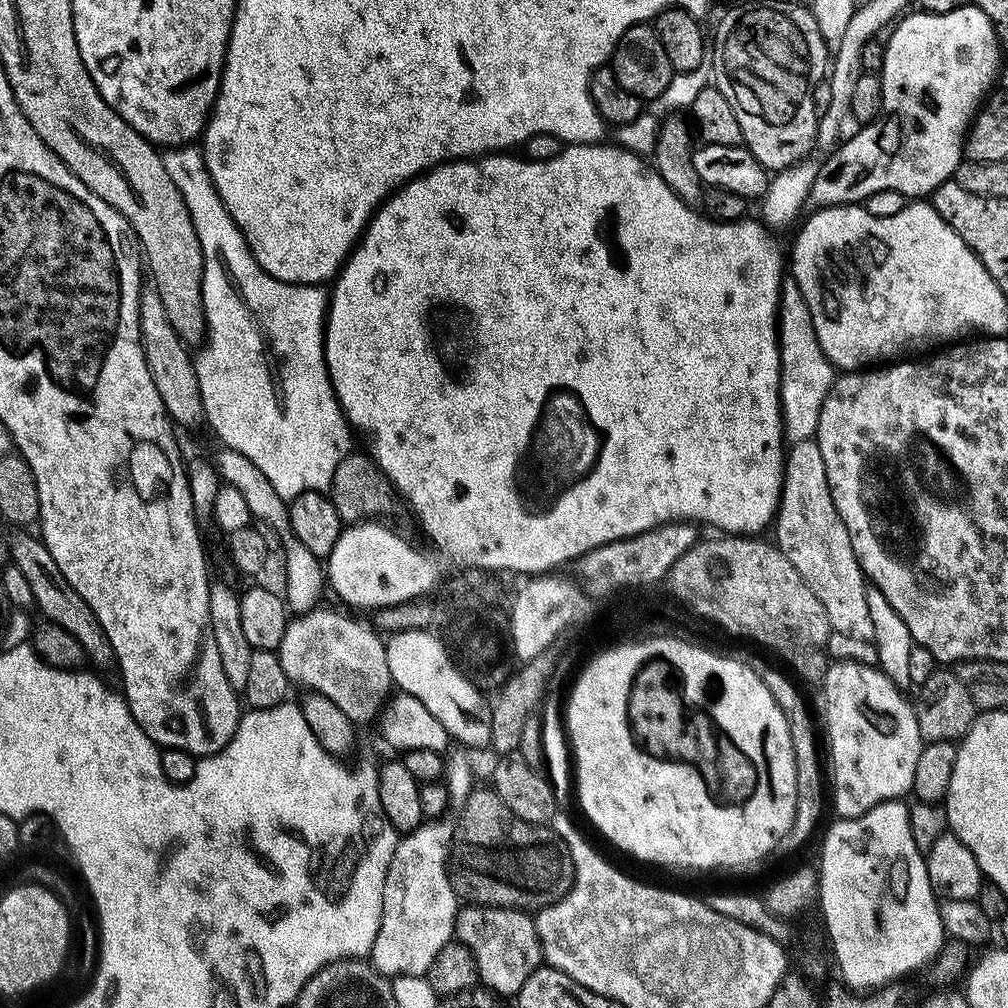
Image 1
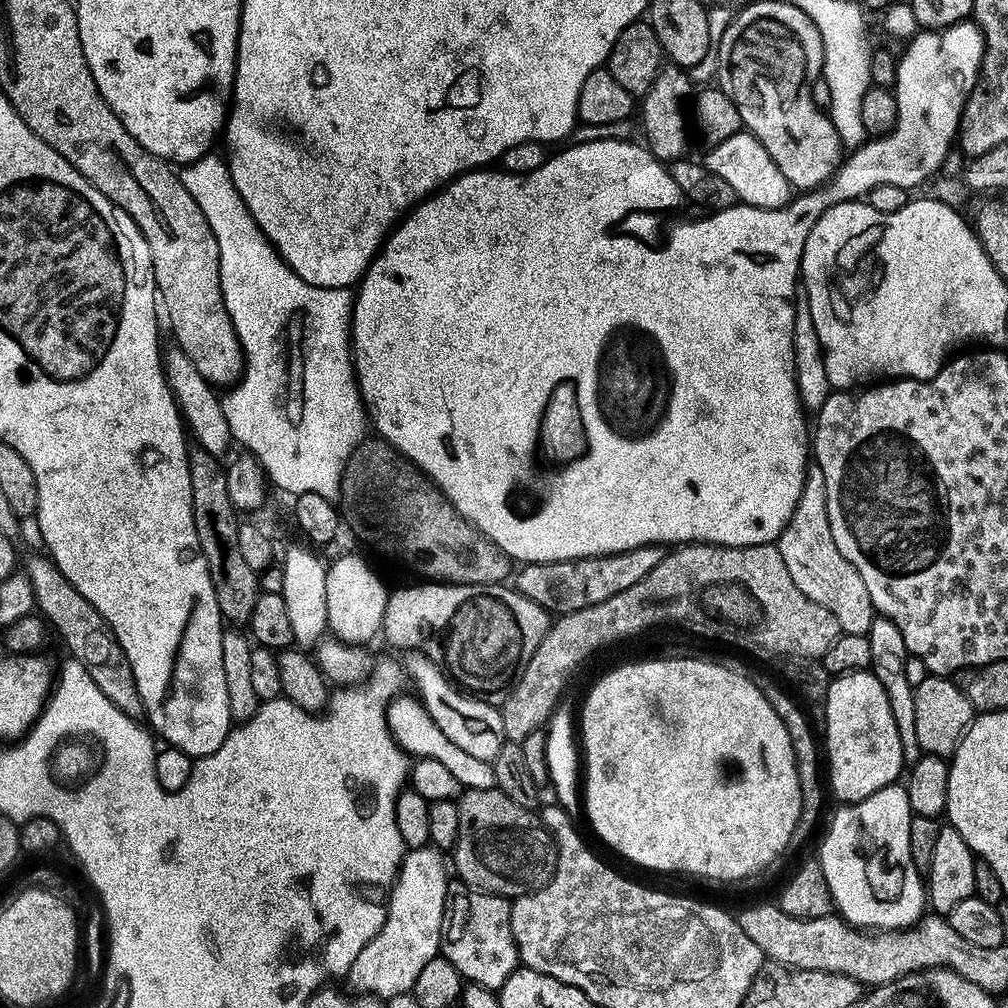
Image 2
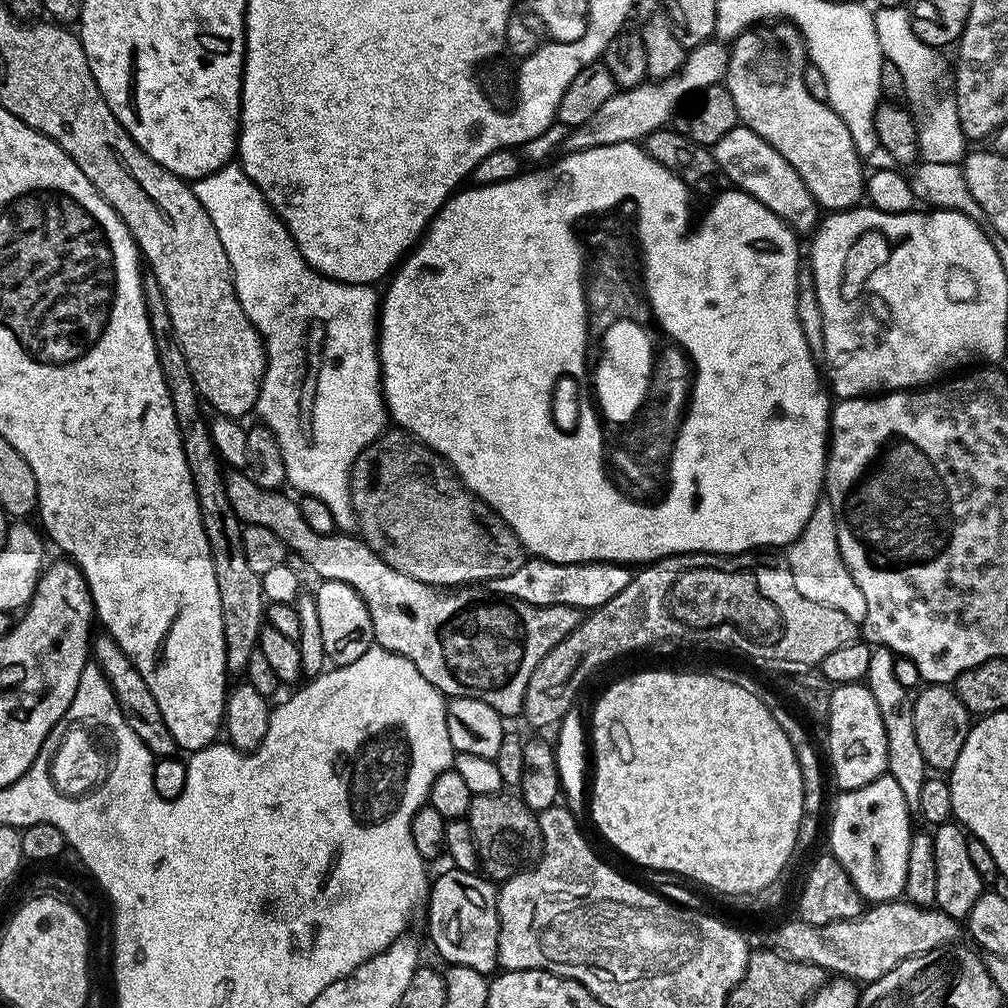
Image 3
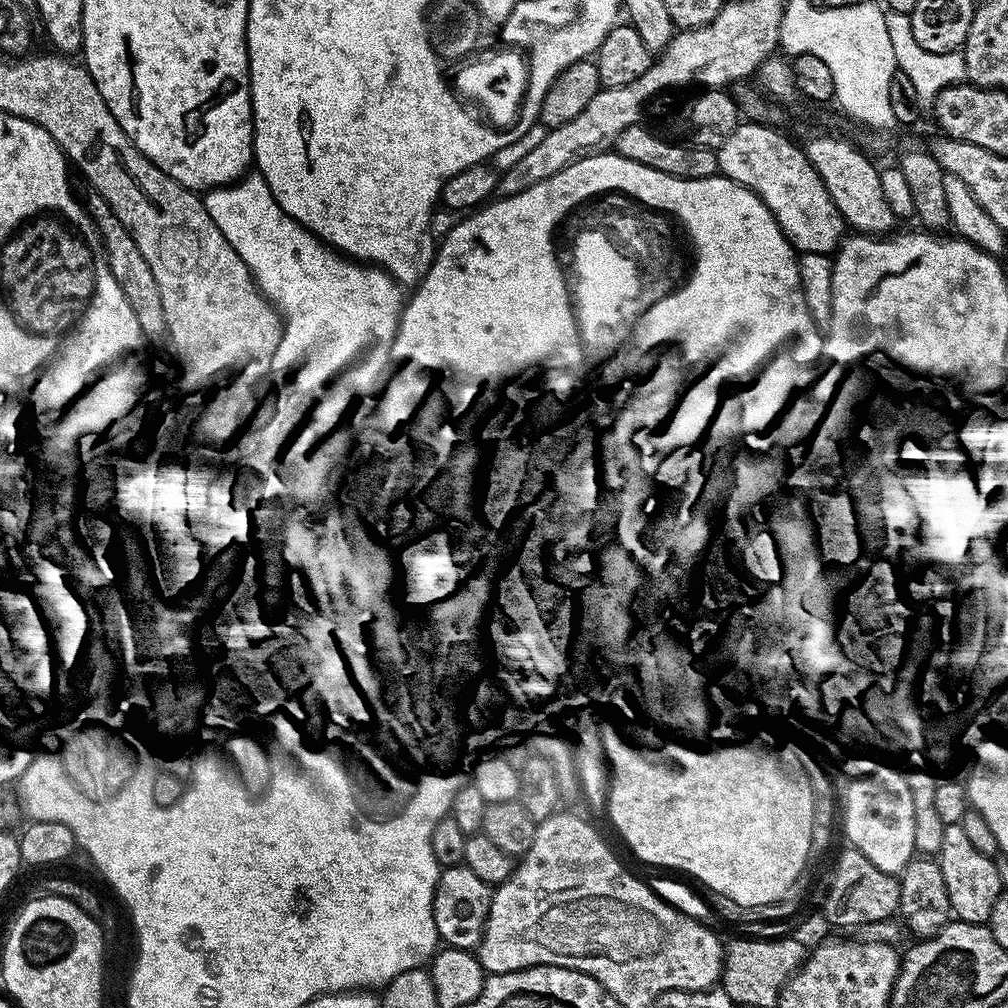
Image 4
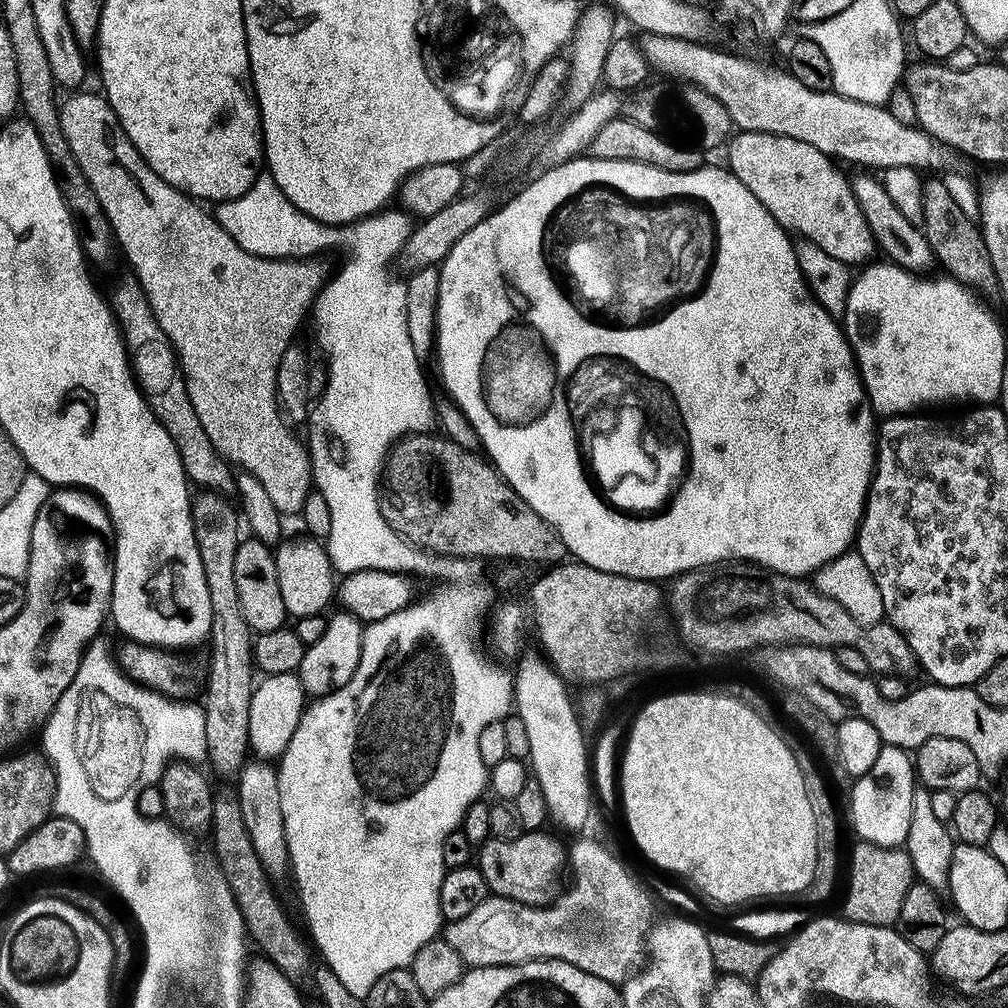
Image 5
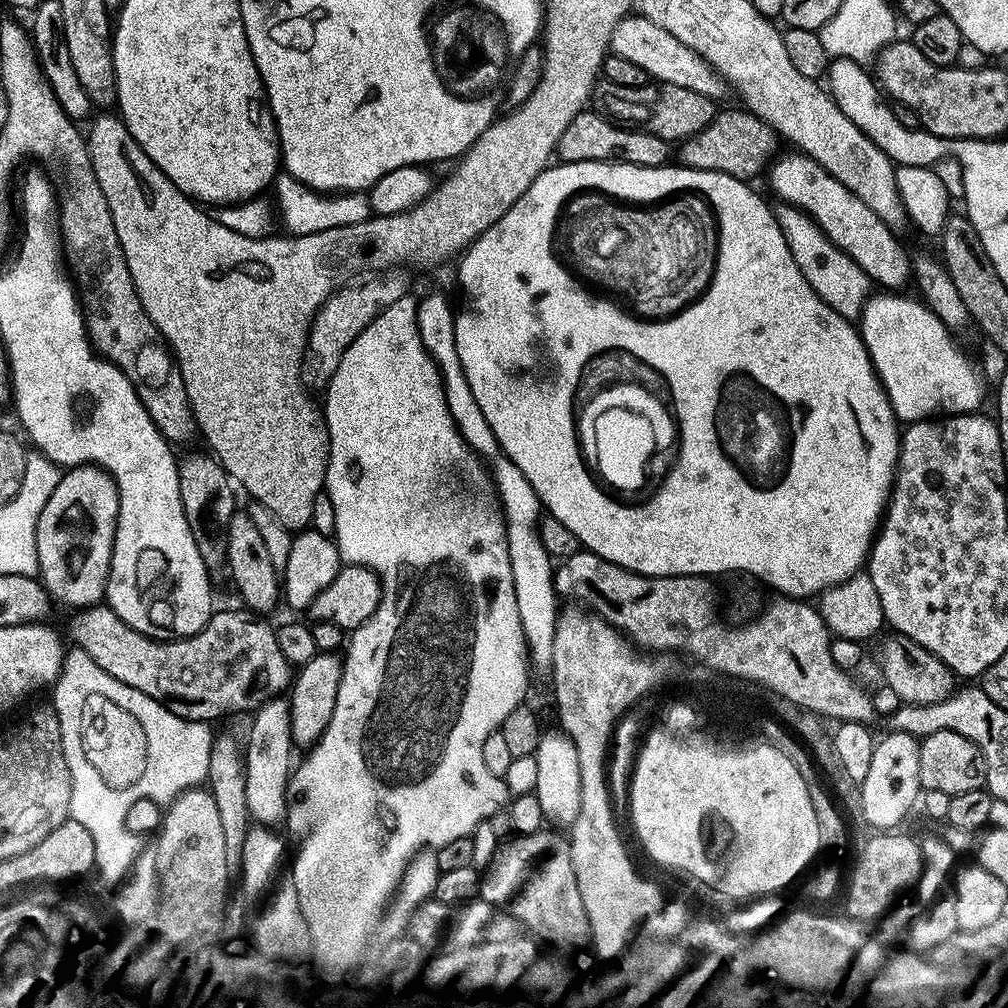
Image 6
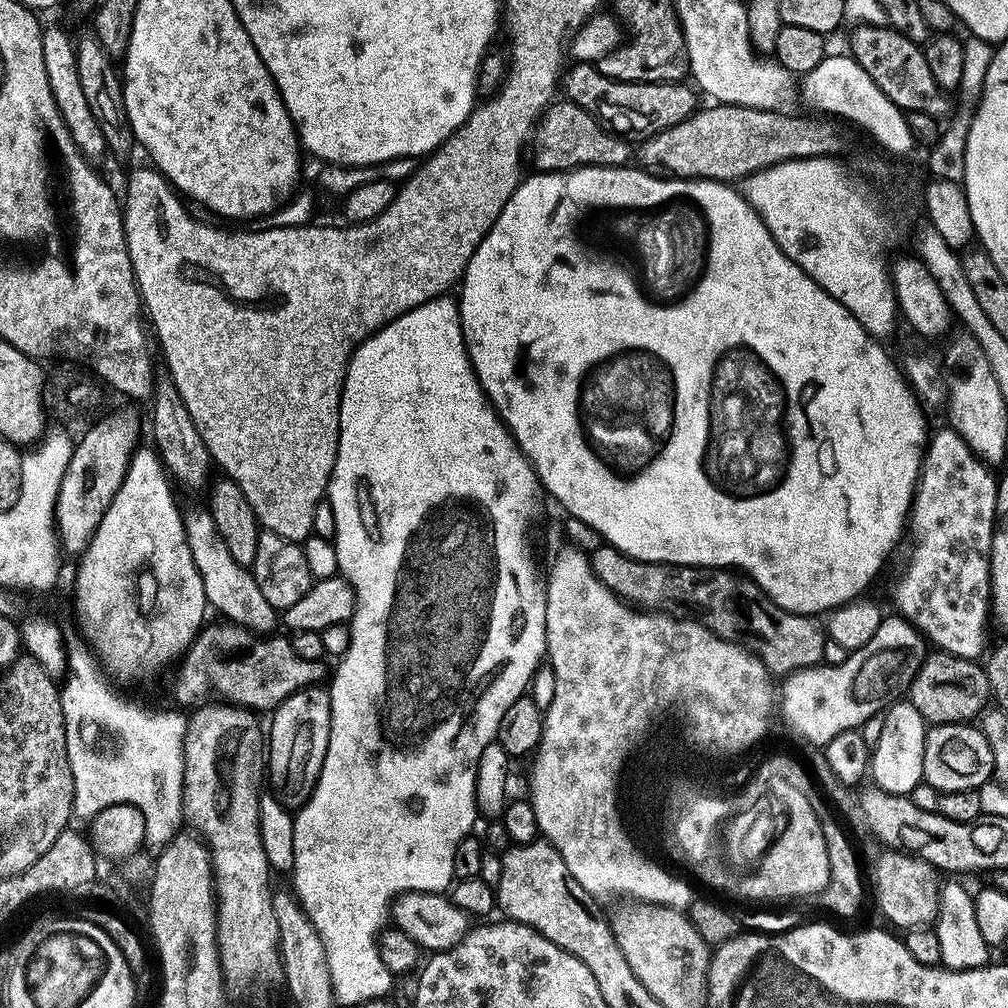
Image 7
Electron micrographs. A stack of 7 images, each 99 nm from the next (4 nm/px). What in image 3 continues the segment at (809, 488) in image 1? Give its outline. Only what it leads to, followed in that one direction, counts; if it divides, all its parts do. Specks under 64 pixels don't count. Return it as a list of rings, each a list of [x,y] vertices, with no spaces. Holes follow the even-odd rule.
[[[821,498],[814,506],[814,514],[810,514],[810,522],[806,522],[802,534],[798,534],[798,538],[787,545],[788,576],[792,580],[791,587],[802,594],[802,598],[830,606],[830,610],[842,610],[846,618],[860,626],[866,618],[866,597],[862,595],[862,590],[858,590],[858,582],[854,582],[842,558],[837,534],[834,506],[828,499]]]

